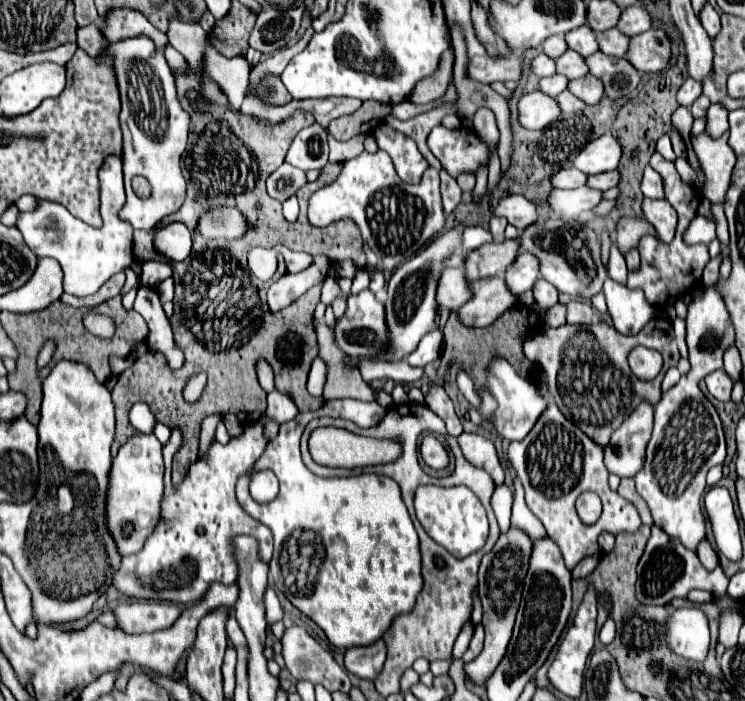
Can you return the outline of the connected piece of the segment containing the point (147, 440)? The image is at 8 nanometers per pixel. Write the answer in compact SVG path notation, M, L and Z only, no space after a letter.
M135 433L131 439L127 439L125 445L119 447L117 457L113 457L105 497L107 531L115 539L119 555L133 555L143 547L147 535L151 535L159 519L161 497L163 497L161 443L157 441L155 435Z

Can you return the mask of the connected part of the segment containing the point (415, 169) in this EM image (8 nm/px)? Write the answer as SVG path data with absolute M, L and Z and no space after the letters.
M385 124L375 129L374 136L378 148L391 155L397 175L405 183L419 183L429 163L419 153L415 141Z

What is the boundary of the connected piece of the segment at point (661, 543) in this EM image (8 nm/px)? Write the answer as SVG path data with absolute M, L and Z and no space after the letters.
M653 525L653 529L651 529L651 537L647 541L645 553L637 565L637 575L639 575L637 597L645 605L665 605L673 597L687 597L687 593L693 589L717 591L719 595L723 595L727 591L727 583L729 583L729 579L725 577L721 567L717 567L715 571L707 571L701 565L697 553L683 547L683 543L679 539L669 537L657 525Z

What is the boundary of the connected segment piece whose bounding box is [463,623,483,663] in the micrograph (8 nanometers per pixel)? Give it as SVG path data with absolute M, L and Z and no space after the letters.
M479 623L479 625L475 625L475 631L473 631L473 639L471 639L471 643L469 643L469 649L465 651L465 655L463 655L463 661L467 663L467 661L471 661L471 659L475 659L477 655L479 655L479 651L483 649L483 625Z

